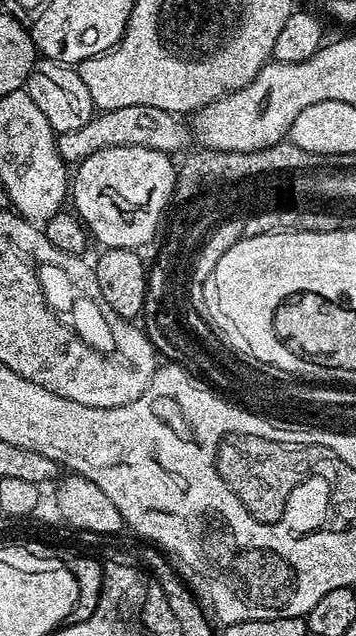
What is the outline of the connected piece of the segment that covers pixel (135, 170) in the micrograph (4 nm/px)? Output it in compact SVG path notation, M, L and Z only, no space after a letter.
M109 147L78 162L69 185L74 212L92 238L108 249L142 250L141 243L151 237L157 219L167 211L164 201L175 189L177 165L168 154L149 147Z

